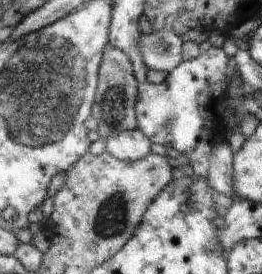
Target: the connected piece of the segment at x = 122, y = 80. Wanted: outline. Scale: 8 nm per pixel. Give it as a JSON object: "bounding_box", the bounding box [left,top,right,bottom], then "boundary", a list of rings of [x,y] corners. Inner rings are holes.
{"bounding_box":[91,46,138,141],"boundary":[[[108,46],[103,51],[97,79],[97,93],[91,109],[96,119],[96,132],[102,141],[106,141],[116,131],[138,130],[135,103],[137,94],[137,79],[135,78],[129,57],[123,51]]]}

